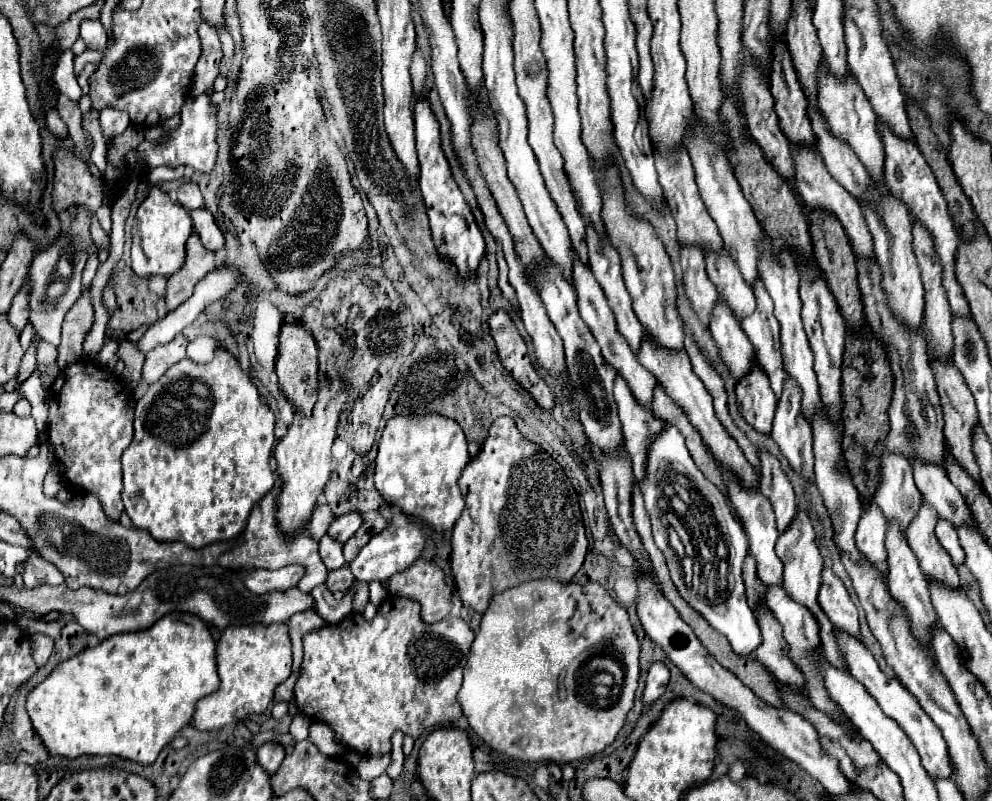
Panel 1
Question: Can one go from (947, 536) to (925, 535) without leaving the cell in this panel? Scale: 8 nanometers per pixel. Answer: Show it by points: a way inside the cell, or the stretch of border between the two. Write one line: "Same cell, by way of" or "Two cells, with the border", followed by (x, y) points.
Two cells, with the border (938, 519), (935, 536), (939, 544), (951, 556), (953, 564), (956, 565)

